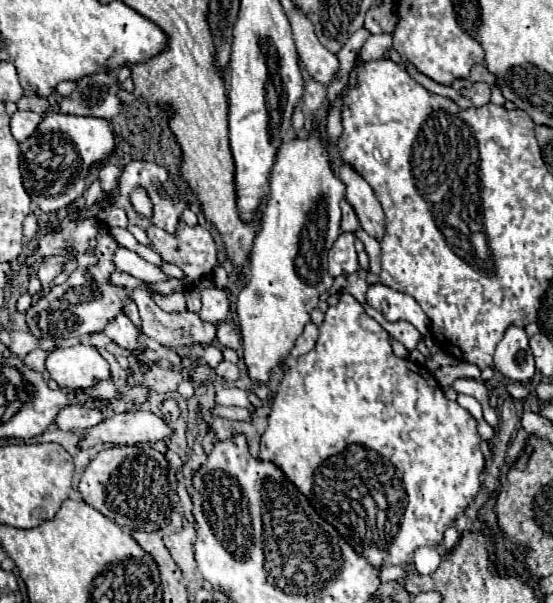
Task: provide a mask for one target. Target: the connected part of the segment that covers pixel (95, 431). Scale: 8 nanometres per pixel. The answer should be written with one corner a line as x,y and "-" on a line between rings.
133,410
125,414
113,414
101,424
93,426
83,434
81,448
95,446
97,442
113,442
135,446
143,442
159,442
173,434
173,428
157,414
149,410

